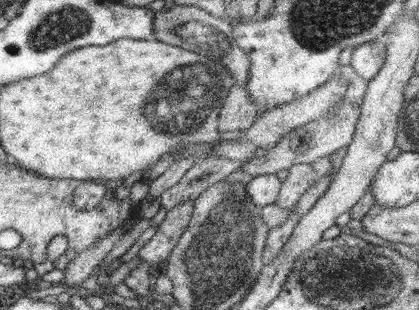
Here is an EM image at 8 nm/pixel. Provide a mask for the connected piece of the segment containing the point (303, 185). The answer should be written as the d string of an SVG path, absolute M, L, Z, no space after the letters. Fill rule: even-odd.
M295 164L288 169L286 180L281 181L276 206L292 208L306 193L315 180L315 170L311 164Z

